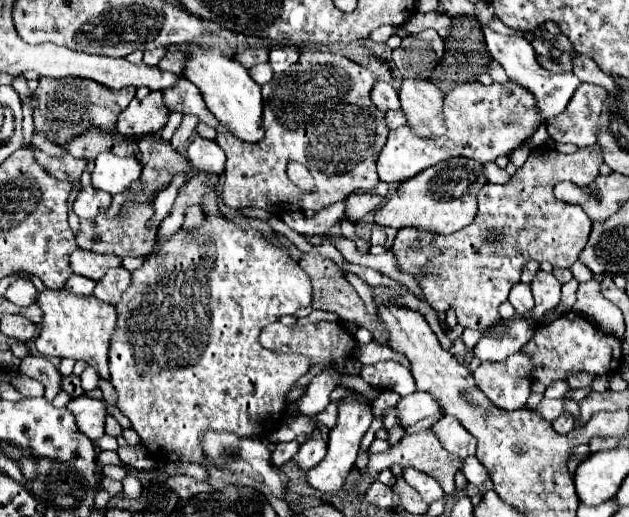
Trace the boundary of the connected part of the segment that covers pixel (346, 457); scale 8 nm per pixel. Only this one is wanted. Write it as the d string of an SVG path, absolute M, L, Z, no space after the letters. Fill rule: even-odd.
M349 391L349 395L343 399L343 405L339 407L339 419L337 425L329 431L329 443L327 443L327 455L325 459L311 471L307 471L307 483L315 487L321 493L337 493L343 489L347 475L351 473L355 465L355 457L359 453L359 443L365 431L369 429L373 421L371 407L367 403L361 403L355 399L355 391Z

